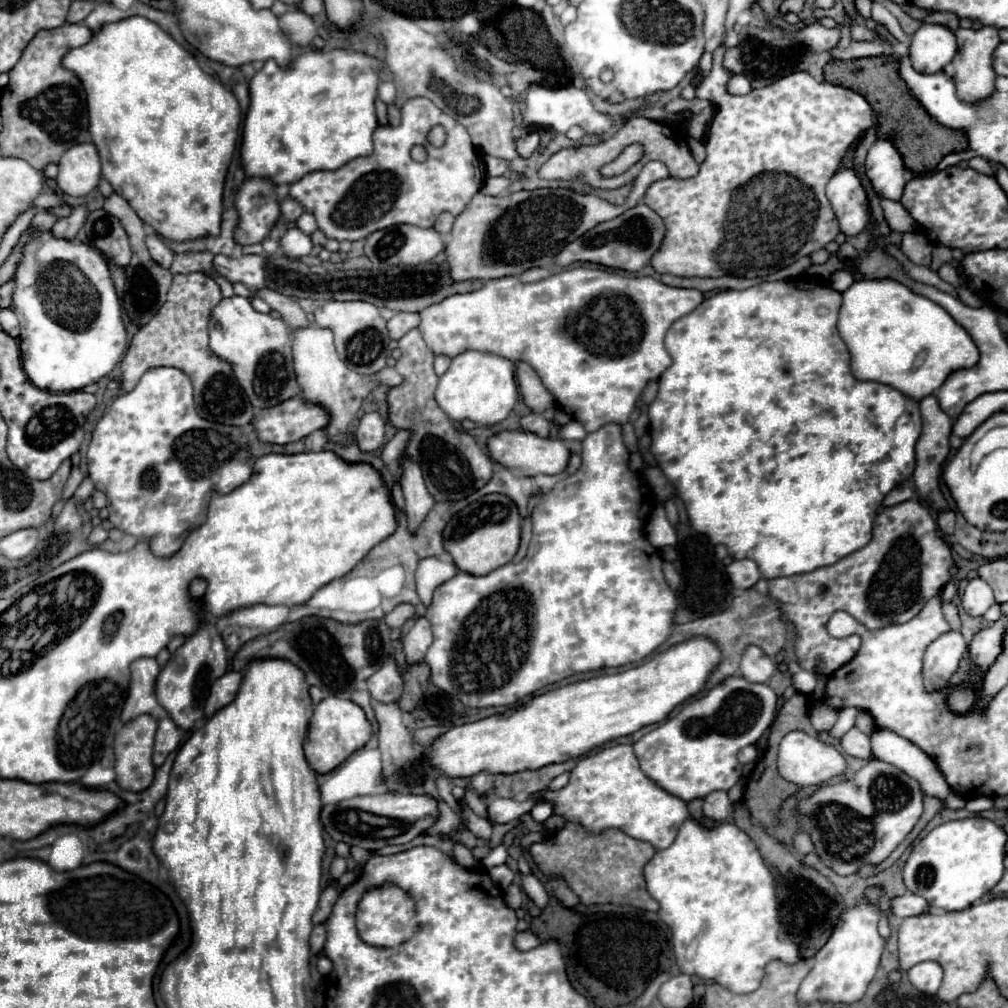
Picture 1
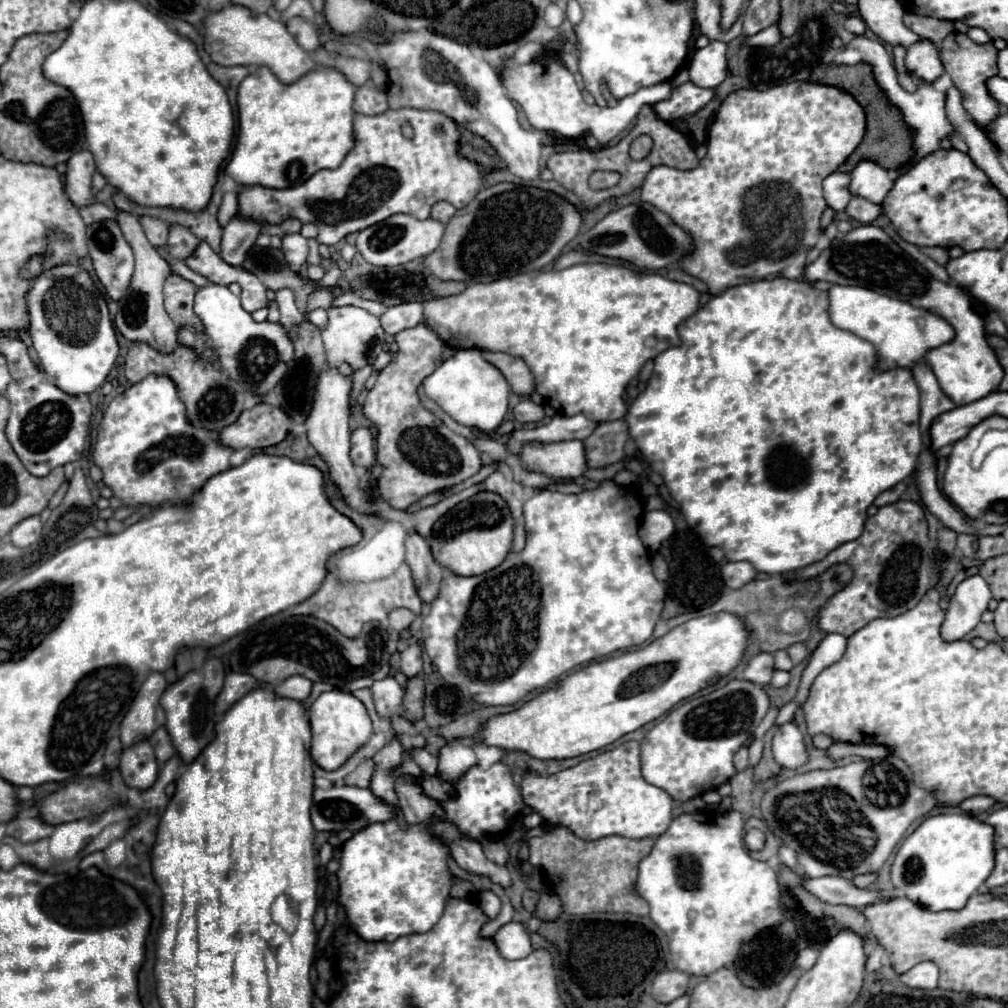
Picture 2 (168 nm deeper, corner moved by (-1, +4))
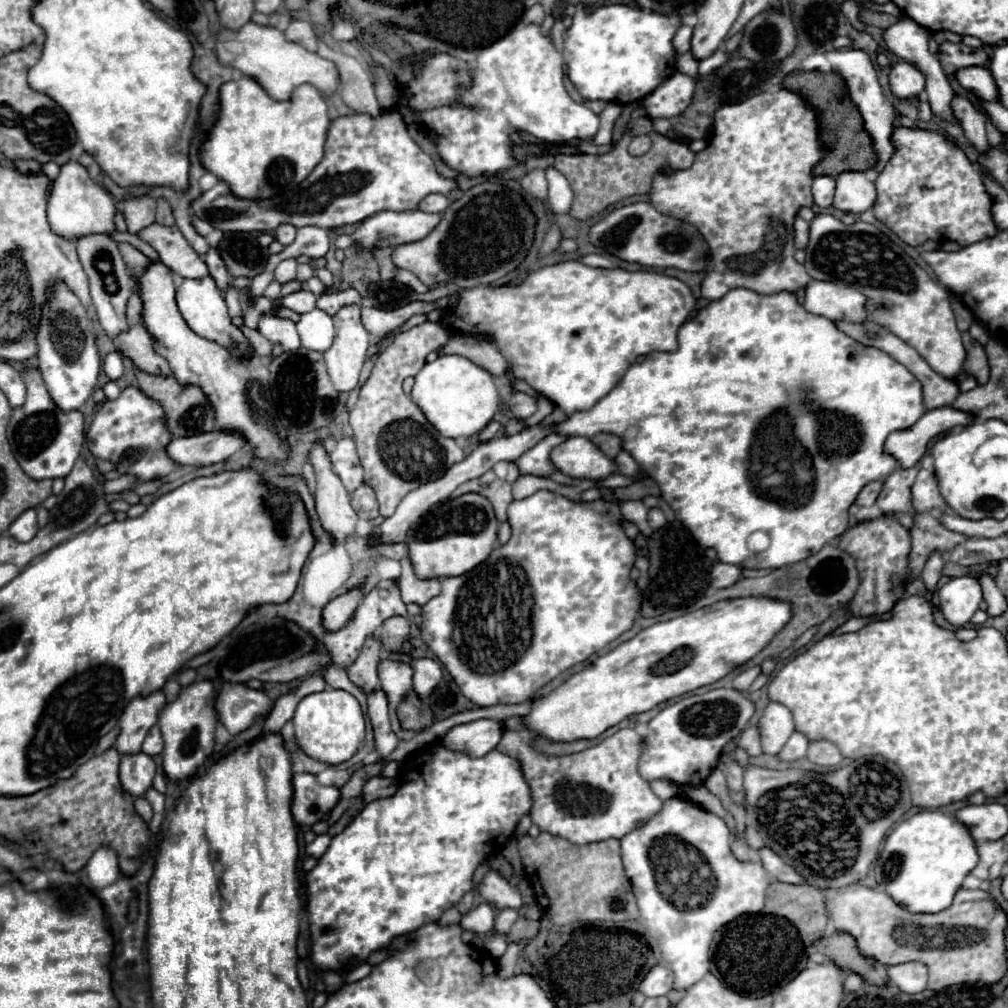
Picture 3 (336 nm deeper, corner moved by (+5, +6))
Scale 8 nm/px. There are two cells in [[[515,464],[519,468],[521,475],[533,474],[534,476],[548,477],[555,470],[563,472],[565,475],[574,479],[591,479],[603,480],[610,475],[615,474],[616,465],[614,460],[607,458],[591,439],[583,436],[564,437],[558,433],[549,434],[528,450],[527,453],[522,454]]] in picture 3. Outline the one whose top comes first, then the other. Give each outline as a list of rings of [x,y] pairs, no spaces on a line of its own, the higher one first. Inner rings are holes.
[[[558,433],[549,434],[528,450],[527,453],[522,454],[515,464],[519,468],[521,475],[533,474],[534,476],[548,477],[556,469],[550,461],[550,451],[553,448],[562,444],[567,437],[561,436]]]
[[[571,436],[550,451],[556,470],[574,479],[603,480],[615,474],[614,460],[607,458],[591,439]]]

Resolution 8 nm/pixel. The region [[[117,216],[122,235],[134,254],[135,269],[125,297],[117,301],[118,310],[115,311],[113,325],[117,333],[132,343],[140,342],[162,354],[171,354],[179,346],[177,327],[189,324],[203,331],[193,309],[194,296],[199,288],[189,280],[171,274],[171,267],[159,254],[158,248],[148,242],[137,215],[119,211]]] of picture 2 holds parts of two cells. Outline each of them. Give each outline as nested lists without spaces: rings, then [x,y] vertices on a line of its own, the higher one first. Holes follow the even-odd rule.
[[[119,211],[117,216],[122,235],[134,254],[135,269],[125,297],[117,301],[118,310],[115,311],[113,325],[117,333],[132,343],[140,342],[162,354],[171,354],[179,346],[176,323],[166,313],[163,303],[163,287],[166,278],[171,275],[171,267],[159,254],[158,248],[148,242],[137,215]]]
[[[178,275],[166,278],[163,287],[164,309],[177,327],[189,324],[203,331],[200,319],[194,313],[194,296],[199,290],[192,282]]]

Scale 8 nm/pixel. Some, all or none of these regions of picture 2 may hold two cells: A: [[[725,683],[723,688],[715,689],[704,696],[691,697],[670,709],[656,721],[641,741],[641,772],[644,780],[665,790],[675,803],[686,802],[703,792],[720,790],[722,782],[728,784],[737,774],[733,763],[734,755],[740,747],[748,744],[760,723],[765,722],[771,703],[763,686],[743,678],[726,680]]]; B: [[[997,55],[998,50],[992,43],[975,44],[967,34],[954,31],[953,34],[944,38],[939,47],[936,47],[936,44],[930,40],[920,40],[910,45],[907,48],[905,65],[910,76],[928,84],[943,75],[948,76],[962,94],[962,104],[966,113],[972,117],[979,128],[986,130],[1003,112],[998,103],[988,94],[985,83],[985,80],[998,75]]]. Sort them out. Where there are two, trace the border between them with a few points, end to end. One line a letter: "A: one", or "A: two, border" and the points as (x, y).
A: one
B: two, border (939, 47), (939, 57), (945, 74)

